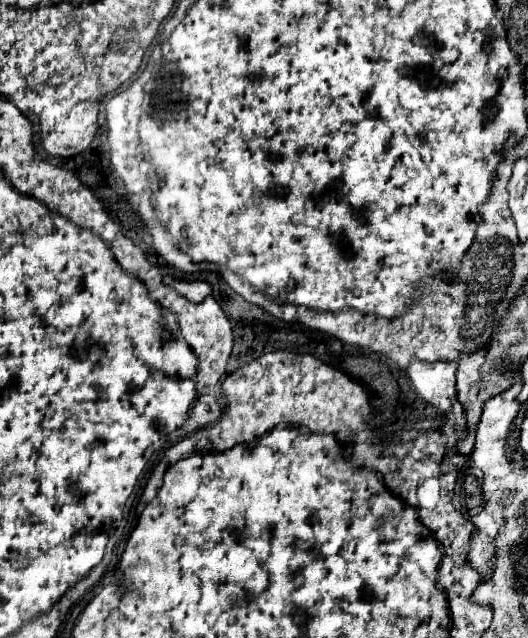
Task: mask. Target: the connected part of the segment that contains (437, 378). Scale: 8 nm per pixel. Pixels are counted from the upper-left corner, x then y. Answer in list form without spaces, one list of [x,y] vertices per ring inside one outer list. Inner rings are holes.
[[[412,358],[408,364],[408,376],[412,380],[412,386],[418,390],[418,396],[432,404],[434,408],[446,412],[446,422],[452,418],[452,408],[456,406],[458,414],[458,398],[456,398],[456,371],[458,362],[424,362],[418,358]]]

